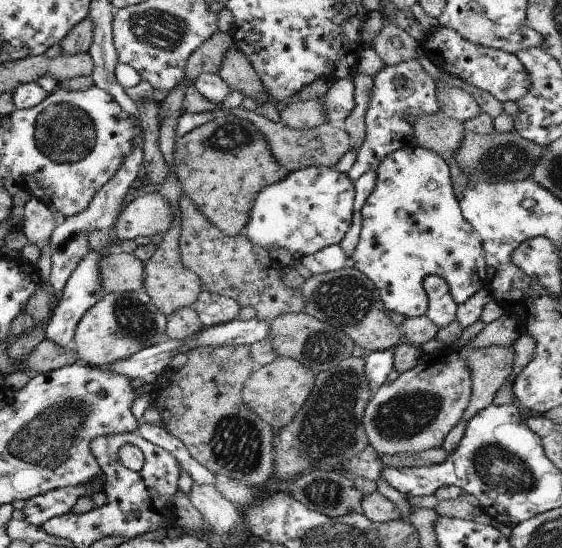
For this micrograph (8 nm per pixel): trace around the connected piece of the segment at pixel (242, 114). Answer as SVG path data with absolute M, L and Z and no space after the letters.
M238 106L237 109L231 109L228 112L241 119L246 119L257 127L263 134L263 139L265 139L273 159L288 172L309 166L334 167L343 155L351 149L349 135L344 130L331 127L327 122L323 122L317 127L295 130L287 127L281 121L273 122L253 111L245 110L243 106Z

